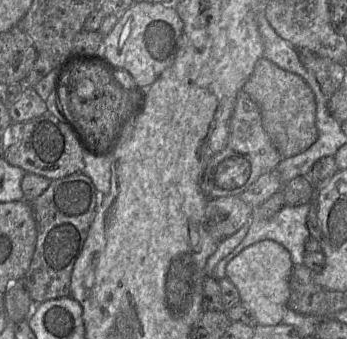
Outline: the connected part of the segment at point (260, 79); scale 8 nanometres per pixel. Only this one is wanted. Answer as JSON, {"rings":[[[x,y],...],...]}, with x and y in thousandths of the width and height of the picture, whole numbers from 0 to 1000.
{"rings":[[[752,168],[700,263],[746,313],[758,375],[813,466],[876,448],[914,413],[908,280],[862,221]]]}

